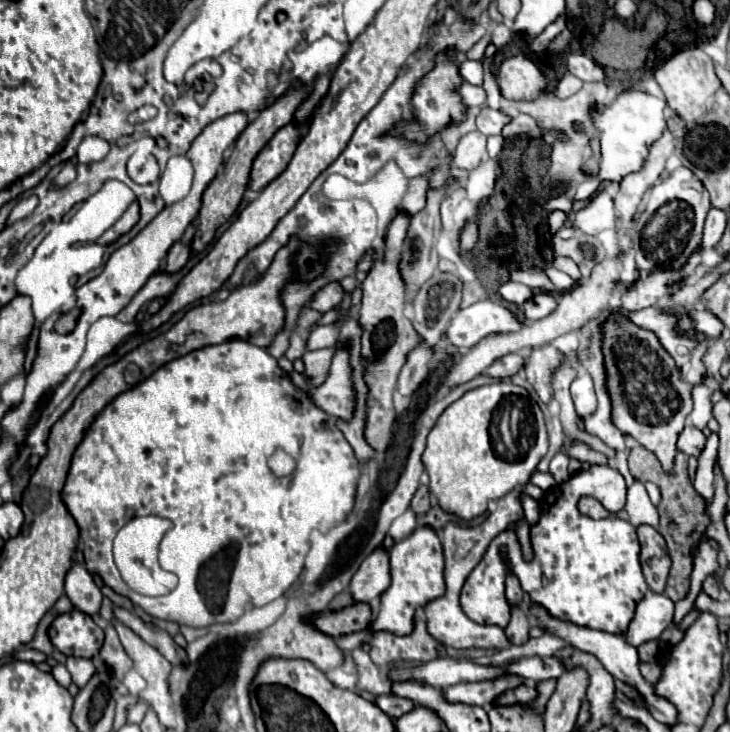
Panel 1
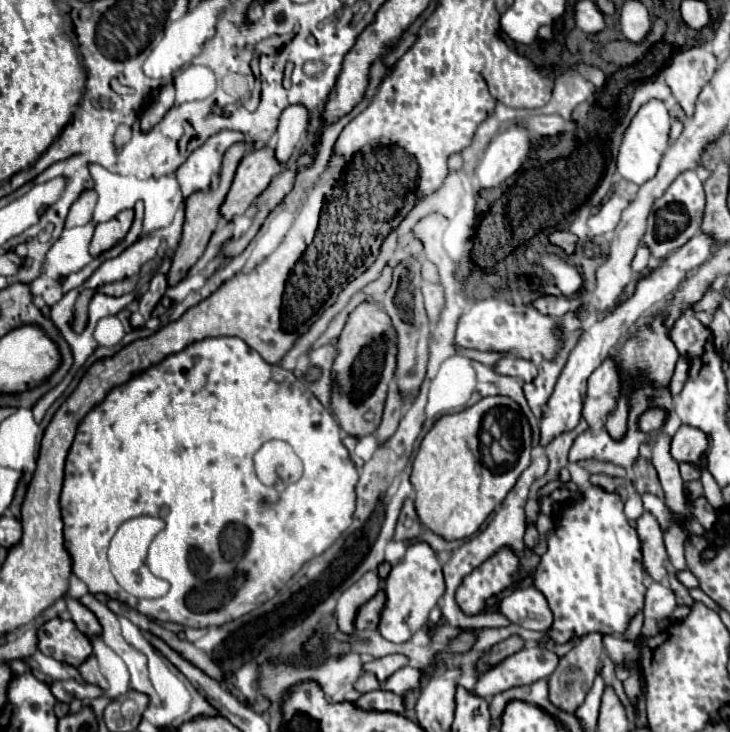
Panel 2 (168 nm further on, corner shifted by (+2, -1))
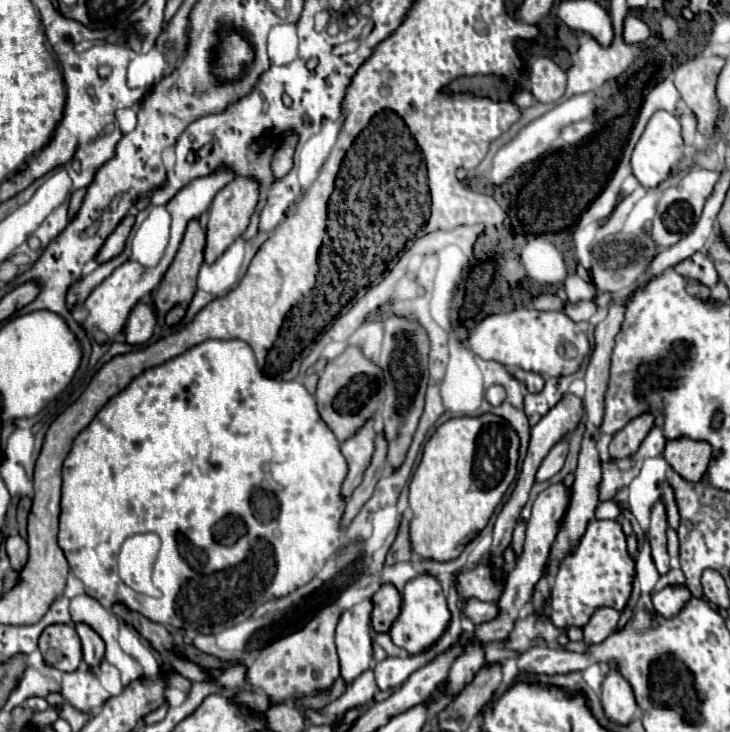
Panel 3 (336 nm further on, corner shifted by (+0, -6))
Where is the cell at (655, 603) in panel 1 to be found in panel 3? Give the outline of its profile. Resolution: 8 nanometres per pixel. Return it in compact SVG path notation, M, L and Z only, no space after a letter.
M664 587L662 591L656 591L652 595L652 605L658 615L672 619L682 611L682 607L690 597L692 595L686 587Z

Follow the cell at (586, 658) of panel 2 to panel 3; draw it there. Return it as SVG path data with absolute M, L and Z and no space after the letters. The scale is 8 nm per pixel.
M608 607L598 609L592 615L590 623L584 627L584 643L586 643L586 647L600 645L608 635L612 635L614 629L616 629L618 617L620 617L620 613L614 611L614 609L608 609Z

